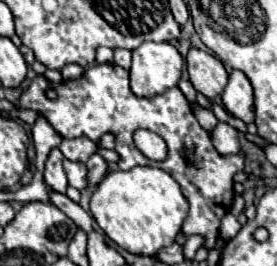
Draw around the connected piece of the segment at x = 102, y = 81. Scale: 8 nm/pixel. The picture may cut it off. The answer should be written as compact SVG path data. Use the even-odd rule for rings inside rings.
M97 64L83 72L77 80L63 80L59 84L49 82L45 76L35 76L27 90L19 98L19 108L29 108L43 116L63 138L87 136L95 144L103 132L115 136L115 152L119 154L117 166L129 170L133 166L155 166L171 174L181 186L183 196L189 202L189 214L183 222L181 232L185 236L203 236L203 248L213 250L219 236L219 222L233 206L233 176L245 168L245 152L223 156L213 148L209 132L199 126L193 116L193 108L175 86L157 94L155 98L139 98L129 88L129 72L117 64ZM47 90L57 92L57 100L47 98ZM145 128L157 132L167 142L167 158L161 162L149 160L133 142L133 130Z

